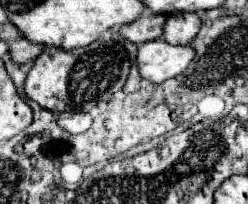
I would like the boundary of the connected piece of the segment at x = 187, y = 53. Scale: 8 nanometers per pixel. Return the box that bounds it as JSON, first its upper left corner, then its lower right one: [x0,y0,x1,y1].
[137,38,195,84]

